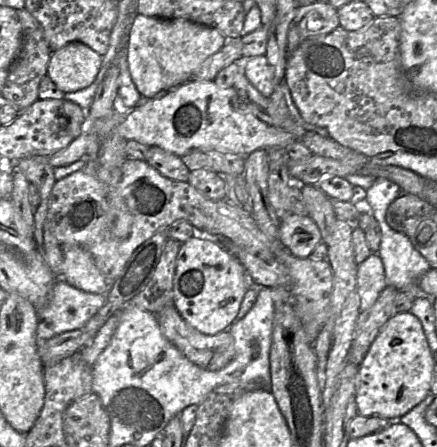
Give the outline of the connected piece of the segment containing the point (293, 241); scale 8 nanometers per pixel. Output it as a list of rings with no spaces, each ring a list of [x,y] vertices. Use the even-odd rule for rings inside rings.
[[[289,214],[279,225],[279,238],[289,252],[298,258],[309,258],[322,241],[320,231],[308,216]]]

